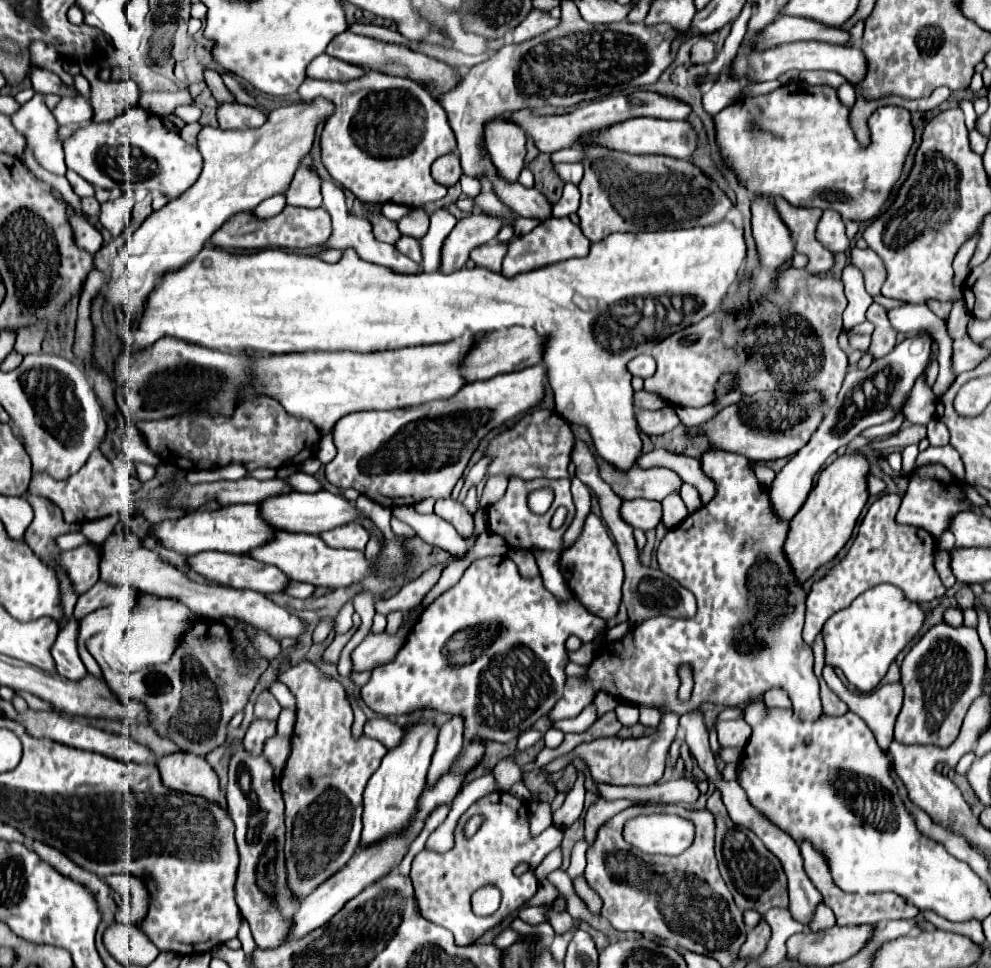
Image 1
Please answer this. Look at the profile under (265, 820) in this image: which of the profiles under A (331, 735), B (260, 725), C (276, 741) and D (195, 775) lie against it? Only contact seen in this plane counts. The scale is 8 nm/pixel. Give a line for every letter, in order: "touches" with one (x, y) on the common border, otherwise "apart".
A: touches (284, 849)
B: touches (248, 751)
C: touches (267, 761)
D: touches (225, 798)

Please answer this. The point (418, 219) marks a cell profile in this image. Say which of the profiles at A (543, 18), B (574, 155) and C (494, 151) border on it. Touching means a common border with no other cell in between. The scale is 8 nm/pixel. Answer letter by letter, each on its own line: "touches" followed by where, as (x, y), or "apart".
A: apart
B: apart
C: apart

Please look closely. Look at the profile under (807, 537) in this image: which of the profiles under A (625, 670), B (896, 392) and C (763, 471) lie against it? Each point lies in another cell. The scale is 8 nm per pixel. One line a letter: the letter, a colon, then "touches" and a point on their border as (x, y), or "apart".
A: touches (786, 554)
B: touches (803, 502)
C: apart

